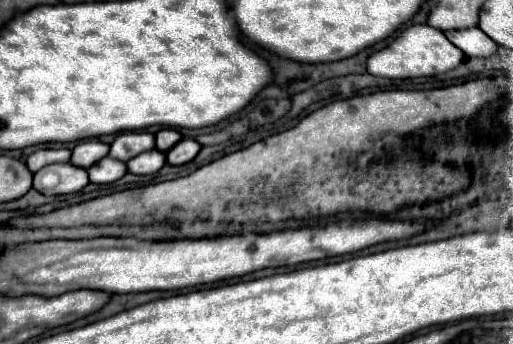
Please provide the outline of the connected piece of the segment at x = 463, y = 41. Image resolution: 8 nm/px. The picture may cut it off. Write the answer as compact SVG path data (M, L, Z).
M477 26L467 30L451 30L445 32L445 36L451 44L463 50L465 56L491 56L491 52L495 52L497 48L497 44L493 40L487 40L487 36L483 36Z

